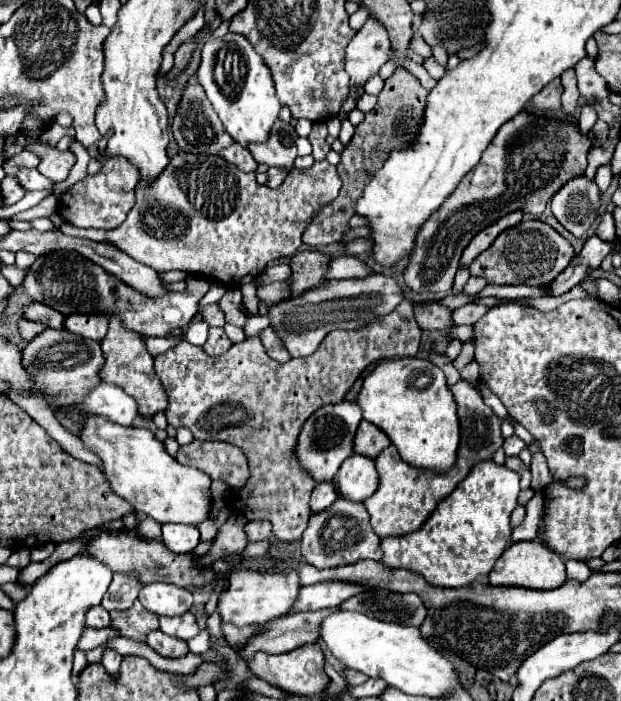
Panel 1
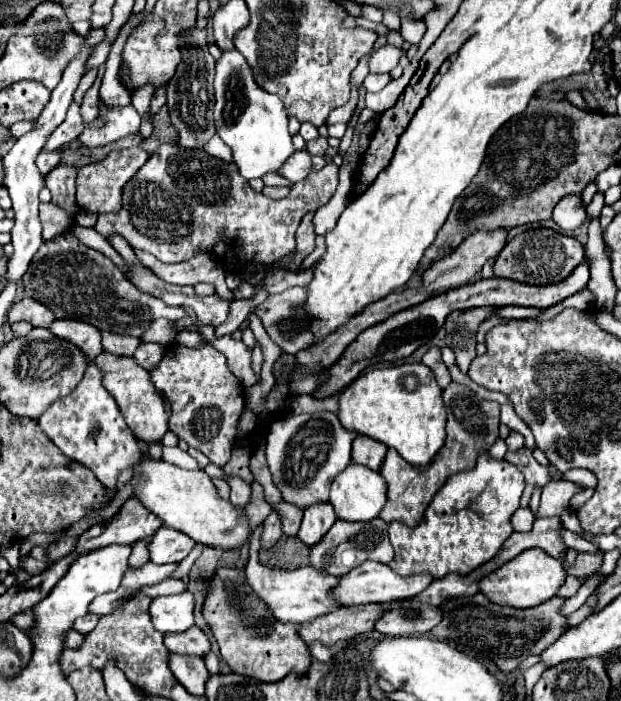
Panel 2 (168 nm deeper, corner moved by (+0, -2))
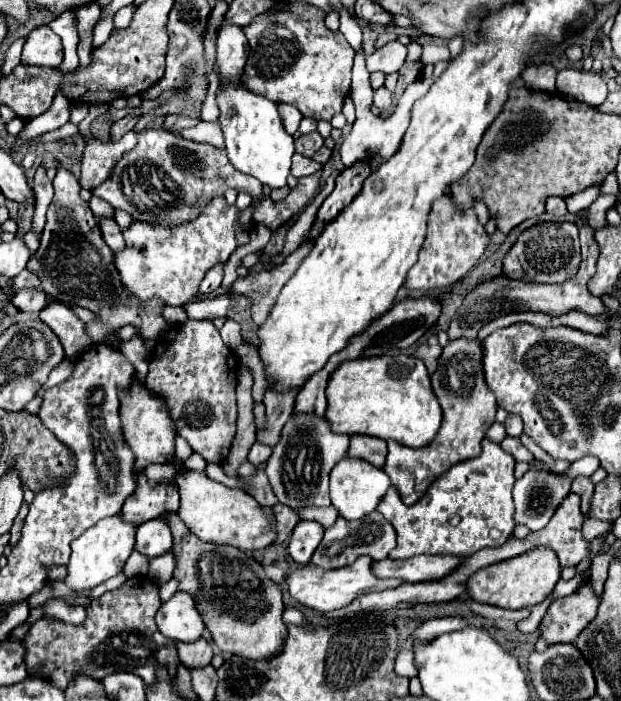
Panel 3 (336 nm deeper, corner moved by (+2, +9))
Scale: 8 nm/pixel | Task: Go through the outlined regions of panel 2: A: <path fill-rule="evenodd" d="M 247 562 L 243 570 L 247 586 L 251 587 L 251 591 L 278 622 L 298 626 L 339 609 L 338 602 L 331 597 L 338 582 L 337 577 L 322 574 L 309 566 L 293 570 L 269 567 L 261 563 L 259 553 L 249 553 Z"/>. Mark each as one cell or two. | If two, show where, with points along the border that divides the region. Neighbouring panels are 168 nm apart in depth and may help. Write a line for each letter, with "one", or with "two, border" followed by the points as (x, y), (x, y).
A: one

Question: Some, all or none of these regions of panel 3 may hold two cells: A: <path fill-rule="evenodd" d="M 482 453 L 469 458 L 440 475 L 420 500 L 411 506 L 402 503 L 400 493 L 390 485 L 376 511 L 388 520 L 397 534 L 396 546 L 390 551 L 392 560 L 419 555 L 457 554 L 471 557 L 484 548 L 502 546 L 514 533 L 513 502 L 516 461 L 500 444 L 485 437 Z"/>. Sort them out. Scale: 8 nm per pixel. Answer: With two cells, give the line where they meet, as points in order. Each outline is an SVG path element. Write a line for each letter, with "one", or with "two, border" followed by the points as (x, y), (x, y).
A: one

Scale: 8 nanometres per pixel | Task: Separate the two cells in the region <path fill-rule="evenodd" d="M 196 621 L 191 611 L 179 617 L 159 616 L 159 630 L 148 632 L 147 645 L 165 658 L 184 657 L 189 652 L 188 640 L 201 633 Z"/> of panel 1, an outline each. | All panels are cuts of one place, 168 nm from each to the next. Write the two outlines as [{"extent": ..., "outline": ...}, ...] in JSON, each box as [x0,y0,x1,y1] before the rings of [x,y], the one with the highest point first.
[{"extent":[159,611,201,642],"outline":[[[187,611],[187,613],[179,617],[159,616],[159,630],[162,630],[166,635],[171,635],[188,642],[188,640],[193,639],[201,633],[201,629],[196,621],[191,611]]]},{"extent":[147,630,189,659],"outline":[[[162,630],[149,631],[147,645],[152,647],[158,655],[170,659],[184,657],[189,652],[186,641],[166,635]]]}]

